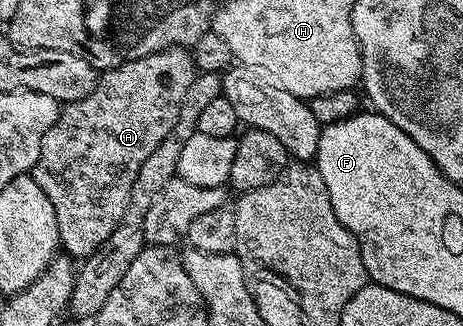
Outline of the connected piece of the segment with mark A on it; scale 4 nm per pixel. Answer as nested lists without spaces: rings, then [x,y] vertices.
[[[171,49],[169,51],[157,51],[143,59],[132,59],[128,63],[121,63],[119,67],[109,68],[109,70],[99,78],[98,86],[94,88],[94,92],[92,92],[87,99],[75,99],[73,103],[65,104],[65,106],[61,108],[58,118],[54,120],[52,129],[48,129],[48,133],[44,133],[38,160],[36,161],[32,174],[36,185],[40,185],[40,189],[44,189],[44,194],[48,196],[48,201],[52,201],[52,209],[56,209],[56,222],[59,226],[59,241],[61,243],[60,247],[67,256],[73,257],[78,261],[84,261],[93,251],[100,249],[100,245],[104,245],[104,241],[108,241],[108,237],[112,237],[116,225],[120,225],[120,221],[124,217],[124,213],[130,204],[130,186],[136,181],[136,177],[140,173],[140,167],[144,165],[144,161],[148,161],[148,157],[152,157],[154,150],[156,150],[165,139],[174,134],[174,126],[176,125],[178,114],[182,108],[182,102],[195,78],[196,68],[189,50]]]

